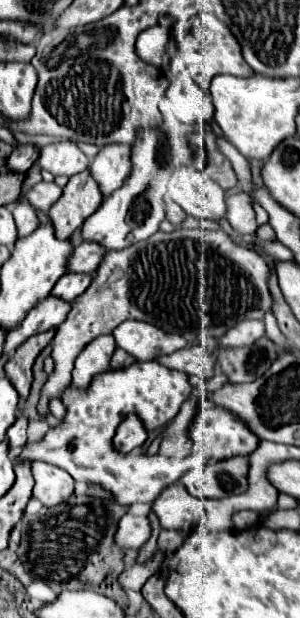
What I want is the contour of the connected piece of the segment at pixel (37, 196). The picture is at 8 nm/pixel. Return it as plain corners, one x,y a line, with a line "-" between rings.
39,182
31,188
31,192
27,194
27,200
31,202
33,208
39,208
43,212
47,212
53,202
57,202
63,194
63,188
59,188
55,182

